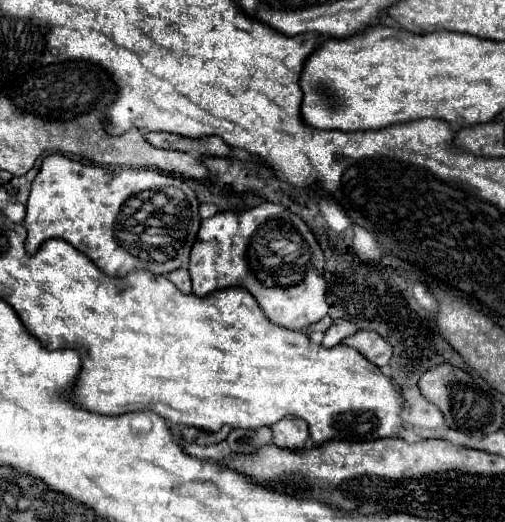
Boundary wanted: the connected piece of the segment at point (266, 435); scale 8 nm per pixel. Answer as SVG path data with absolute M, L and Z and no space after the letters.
M259 427L259 429L233 429L229 437L225 439L233 453L237 455L253 455L261 447L273 443L271 427Z

